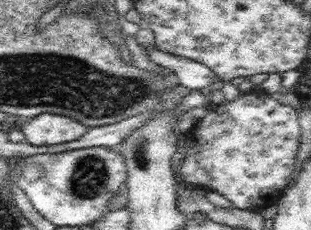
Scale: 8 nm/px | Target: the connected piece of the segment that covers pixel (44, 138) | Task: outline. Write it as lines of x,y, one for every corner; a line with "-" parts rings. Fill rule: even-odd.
50,112
22,121
19,128
23,131
25,140
33,146
77,140
77,137
85,135
88,129
75,119

